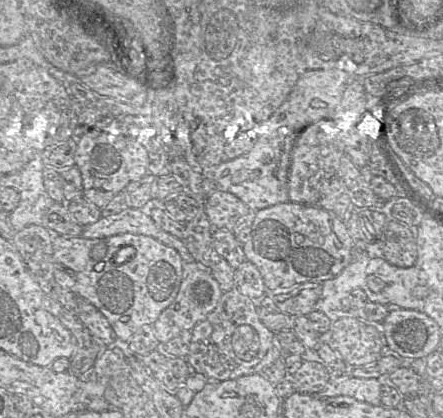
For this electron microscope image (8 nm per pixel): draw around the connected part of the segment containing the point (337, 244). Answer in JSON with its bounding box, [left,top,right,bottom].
[242,202,353,292]

